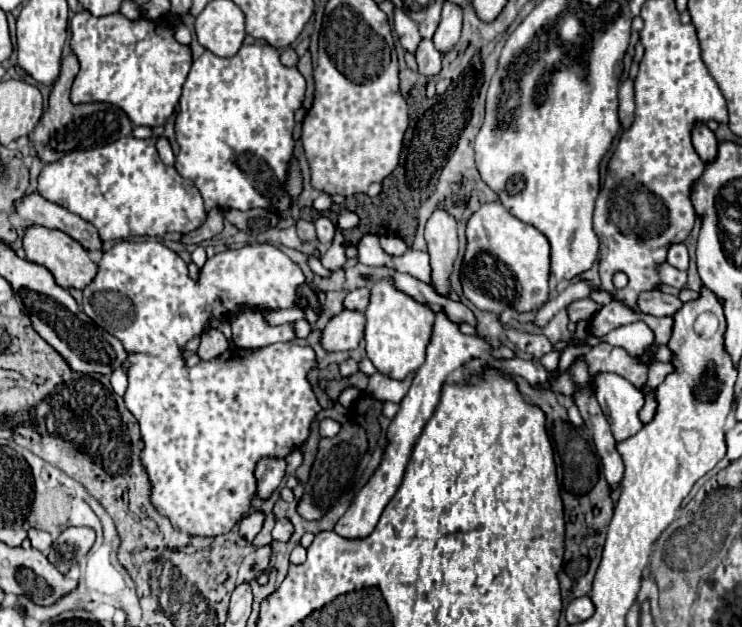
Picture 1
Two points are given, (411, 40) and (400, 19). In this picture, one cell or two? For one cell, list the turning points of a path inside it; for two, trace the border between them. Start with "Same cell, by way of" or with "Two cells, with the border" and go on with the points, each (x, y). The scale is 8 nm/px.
Same cell, by way of (409, 30)

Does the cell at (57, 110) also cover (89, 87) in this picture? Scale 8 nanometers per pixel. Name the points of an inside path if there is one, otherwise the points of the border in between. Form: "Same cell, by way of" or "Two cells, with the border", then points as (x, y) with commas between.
Two cells, with the border (72, 53), (78, 59), (79, 72), (71, 87), (71, 101), (77, 105), (94, 102), (115, 104), (126, 112), (135, 127)

